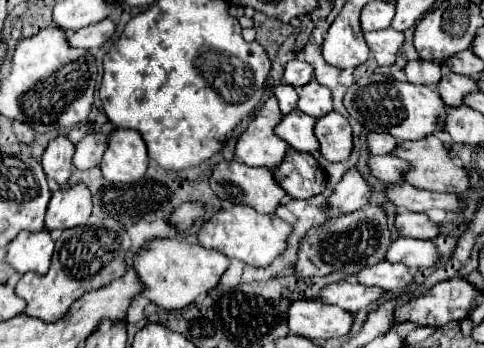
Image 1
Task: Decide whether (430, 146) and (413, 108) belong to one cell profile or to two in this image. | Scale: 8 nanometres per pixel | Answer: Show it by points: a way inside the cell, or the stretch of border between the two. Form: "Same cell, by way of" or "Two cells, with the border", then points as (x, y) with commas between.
Two cells, with the border (398, 142), (408, 140), (421, 140), (423, 137), (428, 137), (429, 135), (433, 134)

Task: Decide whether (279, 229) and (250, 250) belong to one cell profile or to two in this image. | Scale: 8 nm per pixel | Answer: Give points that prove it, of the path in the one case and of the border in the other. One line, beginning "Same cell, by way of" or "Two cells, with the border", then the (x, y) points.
Same cell, by way of (263, 246)

